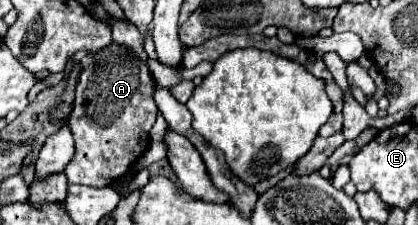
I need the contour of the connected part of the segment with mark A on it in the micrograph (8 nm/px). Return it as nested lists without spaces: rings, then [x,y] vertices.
[[[117,42],[95,52],[93,62],[83,68],[77,84],[69,126],[75,138],[75,156],[65,168],[67,182],[93,188],[113,184],[145,154],[155,118],[153,78],[147,64],[131,48]]]

